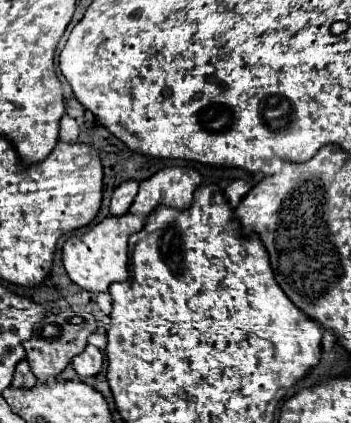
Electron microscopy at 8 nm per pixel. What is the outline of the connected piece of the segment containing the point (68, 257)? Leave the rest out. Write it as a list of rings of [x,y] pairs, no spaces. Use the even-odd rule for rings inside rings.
[[[124,213],[120,217],[108,215],[96,223],[90,231],[82,235],[72,235],[62,247],[62,263],[68,277],[86,291],[100,293],[108,291],[108,285],[114,281],[128,279],[128,237],[144,227],[142,215]]]

